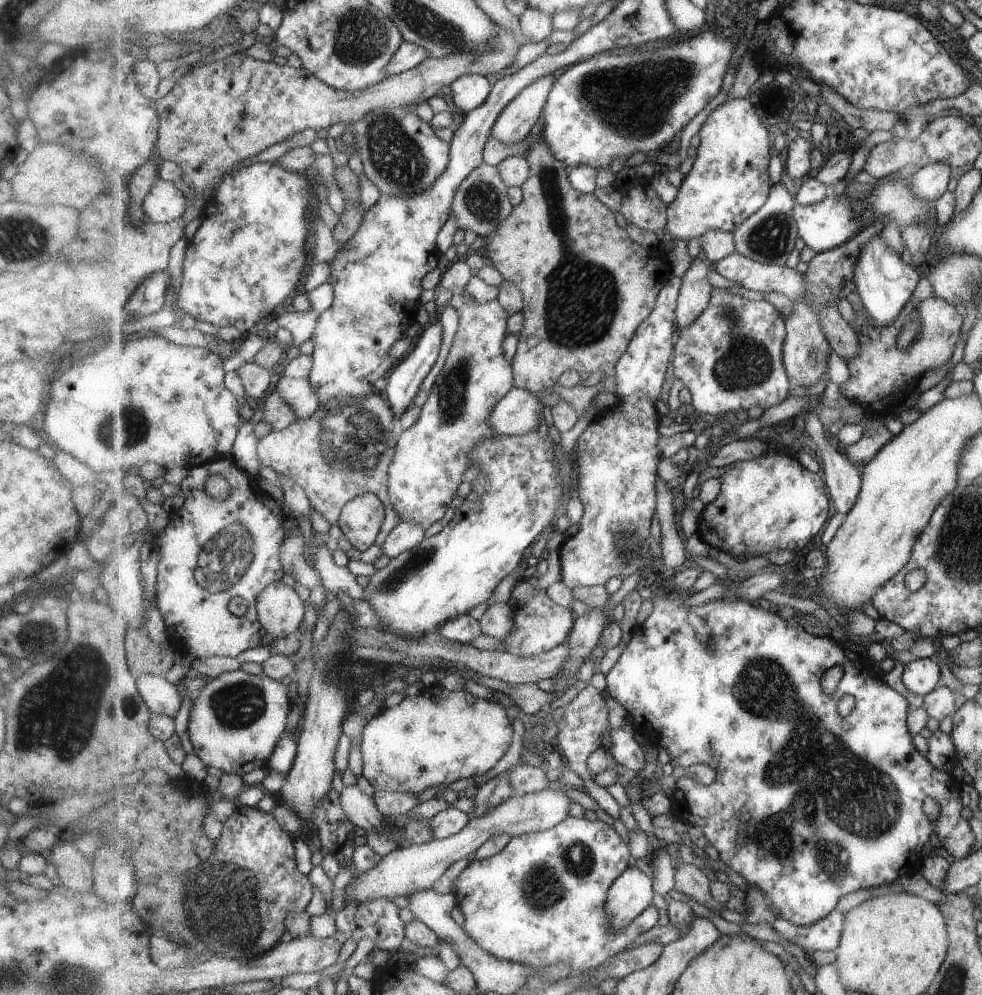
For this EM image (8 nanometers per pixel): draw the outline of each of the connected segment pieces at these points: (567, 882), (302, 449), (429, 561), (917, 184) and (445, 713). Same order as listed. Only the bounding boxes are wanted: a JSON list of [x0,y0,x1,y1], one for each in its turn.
[[455,816,659,973],[258,404,402,564],[364,430,563,637],[911,162,951,204],[360,683,513,795]]

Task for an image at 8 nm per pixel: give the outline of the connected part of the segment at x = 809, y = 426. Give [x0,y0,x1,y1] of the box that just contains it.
[804,414,862,516]

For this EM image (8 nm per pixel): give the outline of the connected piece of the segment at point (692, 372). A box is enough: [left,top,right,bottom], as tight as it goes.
[673,288,793,417]

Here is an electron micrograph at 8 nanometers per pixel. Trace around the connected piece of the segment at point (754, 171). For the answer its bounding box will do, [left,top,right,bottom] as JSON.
[667,99,774,240]

